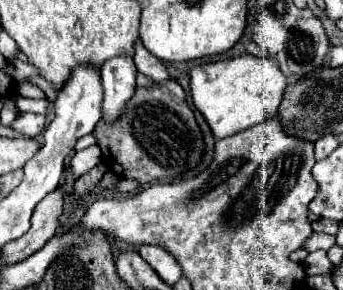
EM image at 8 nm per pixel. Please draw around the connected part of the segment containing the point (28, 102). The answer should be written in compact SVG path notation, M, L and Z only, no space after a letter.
M18 95L16 107L18 107L18 111L22 111L22 113L45 114L48 109L48 99L26 99L26 97Z

